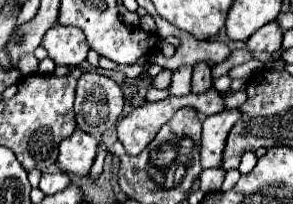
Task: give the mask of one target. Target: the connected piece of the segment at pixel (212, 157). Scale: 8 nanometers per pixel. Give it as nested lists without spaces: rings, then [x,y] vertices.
[[[224,109],[220,113],[206,117],[202,131],[202,151],[200,151],[200,163],[204,169],[220,167],[226,137],[240,117],[242,117],[240,109]]]

